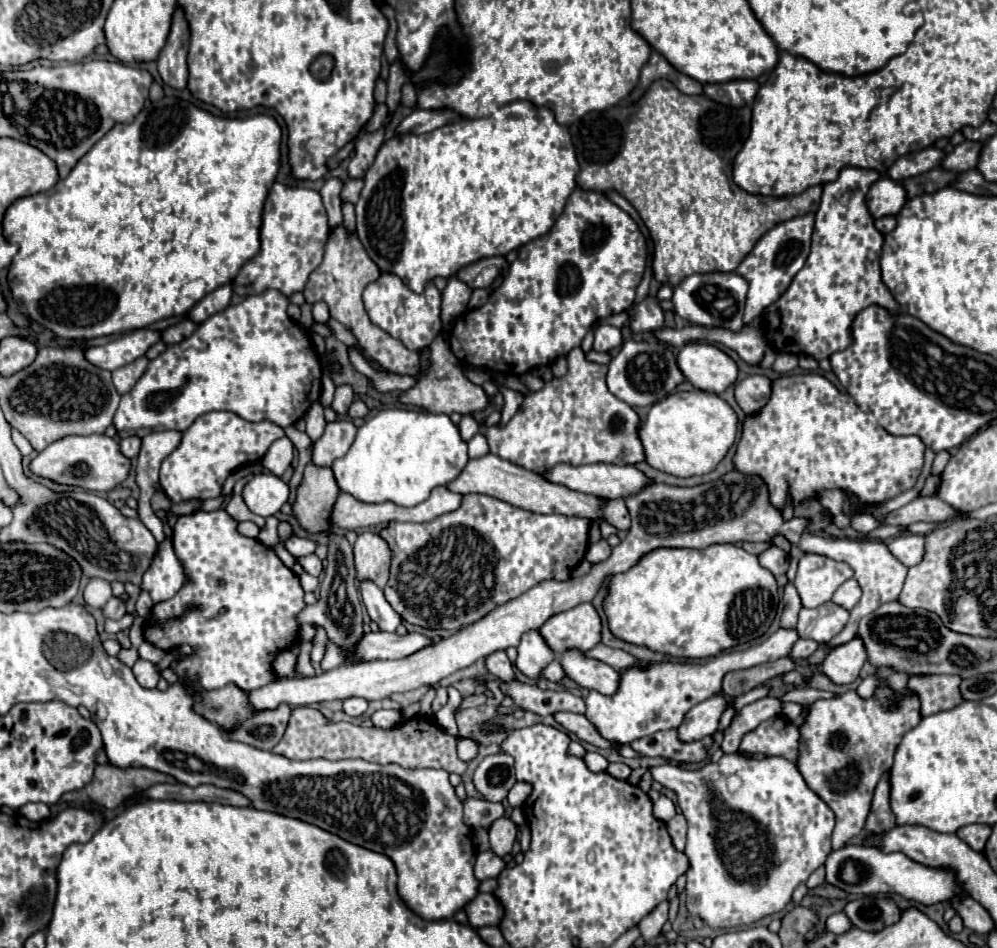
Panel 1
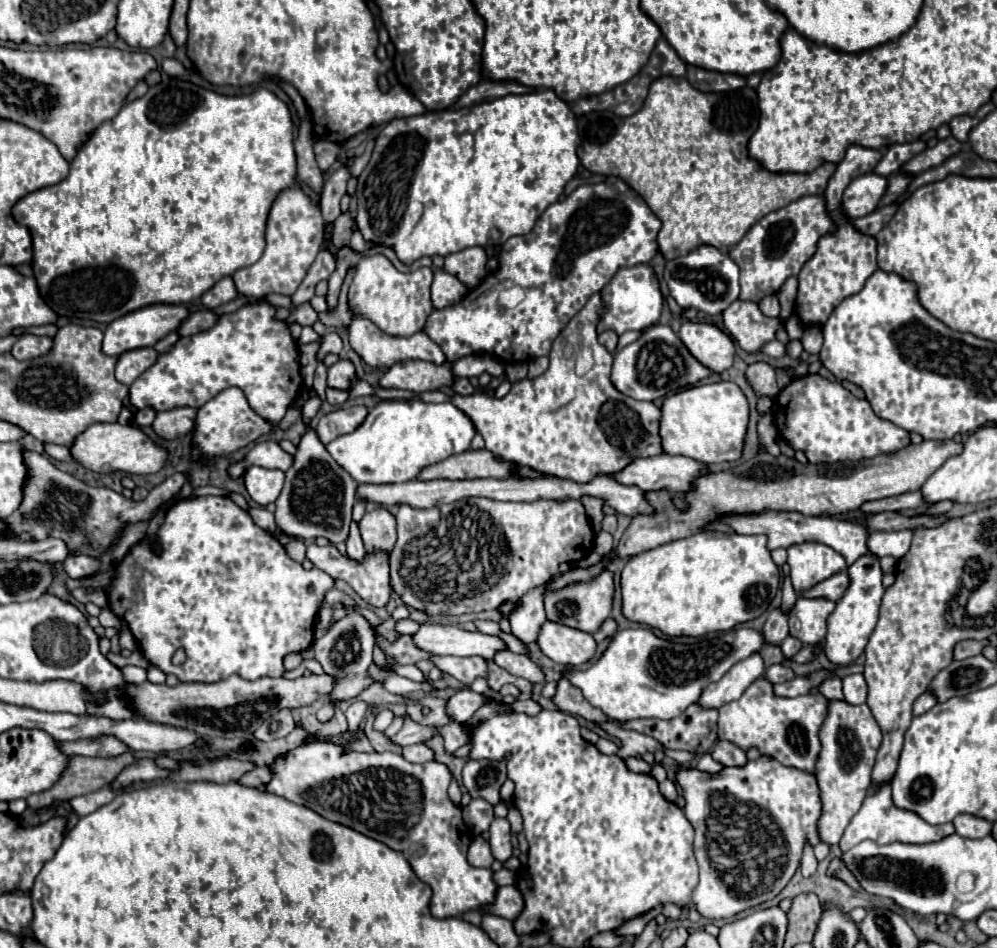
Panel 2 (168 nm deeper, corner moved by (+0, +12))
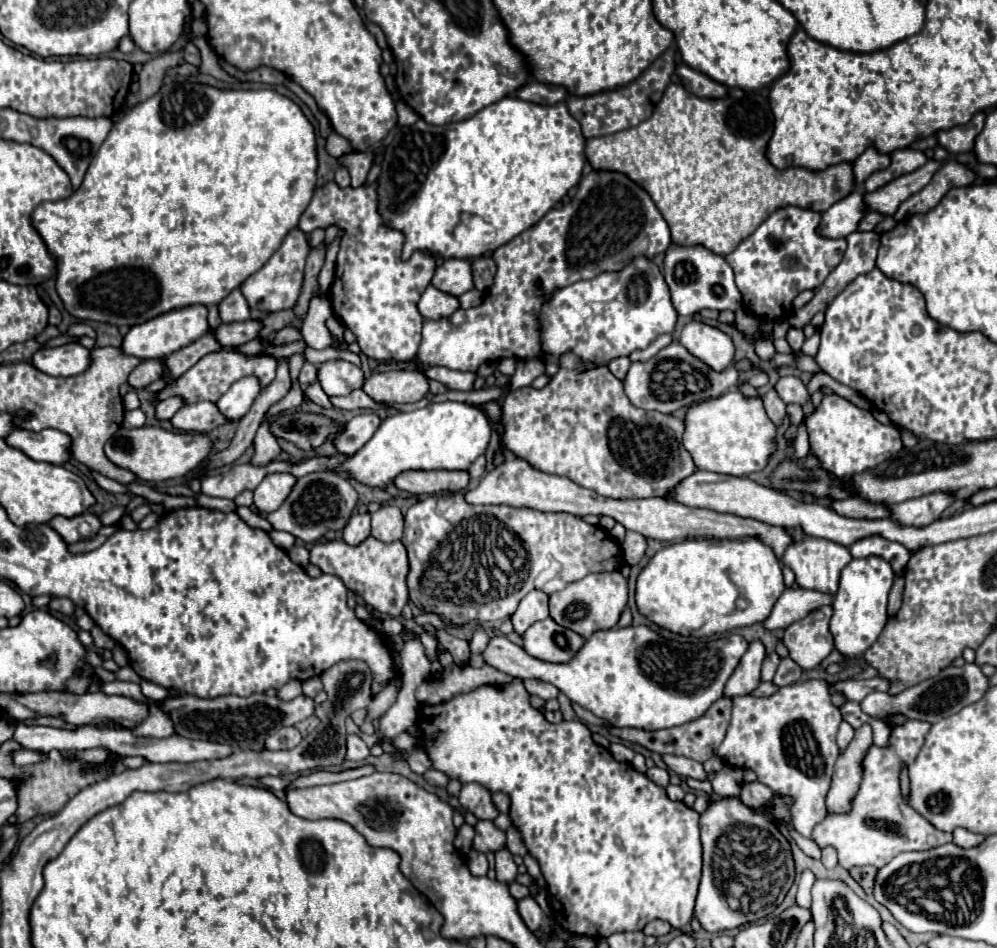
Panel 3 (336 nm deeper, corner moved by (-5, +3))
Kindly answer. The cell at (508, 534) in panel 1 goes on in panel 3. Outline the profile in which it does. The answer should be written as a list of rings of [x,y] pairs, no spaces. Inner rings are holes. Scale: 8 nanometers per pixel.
[[[462,491],[448,495],[430,495],[424,501],[414,503],[404,517],[404,537],[402,543],[408,551],[410,573],[408,589],[410,601],[426,613],[438,613],[450,619],[454,625],[466,625],[470,621],[498,621],[508,619],[518,601],[532,589],[540,589],[548,595],[564,589],[566,585],[584,579],[590,573],[620,571],[626,561],[622,557],[620,545],[600,527],[584,523],[570,513],[544,513],[530,507],[510,507],[510,505],[470,505]],[[518,547],[524,547],[524,569],[516,569],[514,563]]]

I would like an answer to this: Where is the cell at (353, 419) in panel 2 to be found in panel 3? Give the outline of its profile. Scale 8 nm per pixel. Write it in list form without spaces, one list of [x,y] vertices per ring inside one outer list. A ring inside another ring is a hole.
[[[362,413],[358,417],[354,417],[348,427],[344,429],[344,435],[340,435],[340,439],[336,439],[336,449],[342,455],[354,455],[358,449],[362,449],[372,435],[376,433],[376,429],[380,427],[382,419],[376,413]]]

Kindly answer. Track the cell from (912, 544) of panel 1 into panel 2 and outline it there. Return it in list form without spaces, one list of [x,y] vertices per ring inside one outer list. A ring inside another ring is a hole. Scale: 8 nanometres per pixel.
[[[877,530],[869,534],[867,546],[871,546],[871,552],[875,556],[893,556],[903,558],[911,546],[913,530]]]

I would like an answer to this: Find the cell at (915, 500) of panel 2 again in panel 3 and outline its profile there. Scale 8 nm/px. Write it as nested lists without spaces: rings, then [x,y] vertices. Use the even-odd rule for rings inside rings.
[[[846,497],[846,499],[832,499],[830,509],[842,517],[850,519],[886,519],[888,509],[876,503],[870,503],[860,497]]]

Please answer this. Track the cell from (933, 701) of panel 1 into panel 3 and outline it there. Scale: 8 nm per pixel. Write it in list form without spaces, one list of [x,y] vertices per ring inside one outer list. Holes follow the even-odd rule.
[[[920,721],[890,725],[888,745],[870,745],[862,759],[862,781],[858,793],[852,799],[852,809],[848,813],[828,813],[824,821],[812,829],[812,841],[820,849],[834,847],[838,851],[838,863],[844,869],[864,865],[874,865],[880,869],[888,865],[898,853],[928,851],[952,841],[950,833],[938,831],[900,795],[900,771],[916,759],[928,731],[930,725]]]

